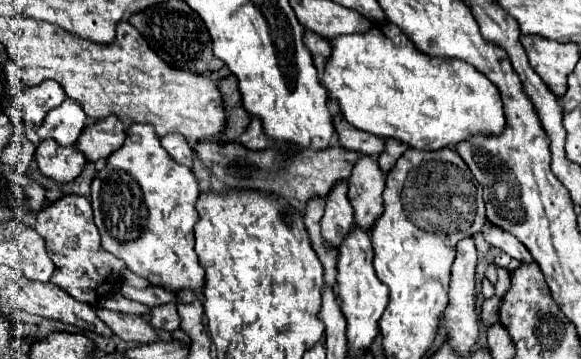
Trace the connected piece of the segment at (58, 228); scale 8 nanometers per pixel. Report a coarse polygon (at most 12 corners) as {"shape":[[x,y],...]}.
{"shape":[[82,196],[48,204],[34,230],[56,264],[52,282],[96,304],[124,262],[104,252]]}

